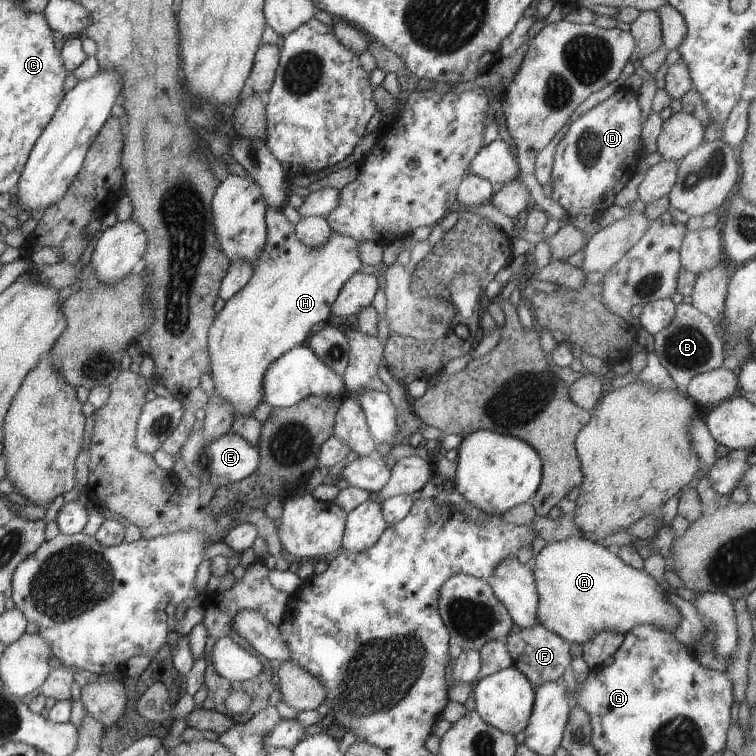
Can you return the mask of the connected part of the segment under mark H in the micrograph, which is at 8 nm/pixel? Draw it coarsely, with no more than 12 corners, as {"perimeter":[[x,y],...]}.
{"perimeter":[[266,206],[251,276],[208,330],[211,395],[233,416],[328,320],[357,240],[297,240]]}

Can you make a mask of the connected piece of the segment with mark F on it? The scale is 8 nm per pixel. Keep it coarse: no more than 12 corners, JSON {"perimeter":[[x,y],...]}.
{"perimeter":[[535,623],[505,636],[512,665],[534,688],[560,679],[569,643]]}

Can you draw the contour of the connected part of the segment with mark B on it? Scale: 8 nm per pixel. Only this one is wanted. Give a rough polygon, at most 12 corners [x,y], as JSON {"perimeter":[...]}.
{"perimeter":[[692,304],[654,334],[677,388],[723,362],[713,322]]}

